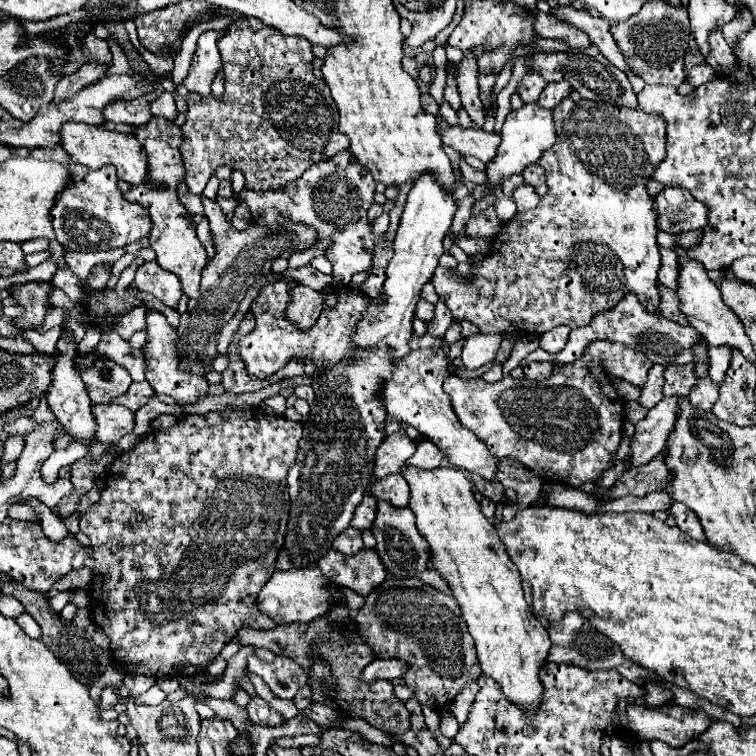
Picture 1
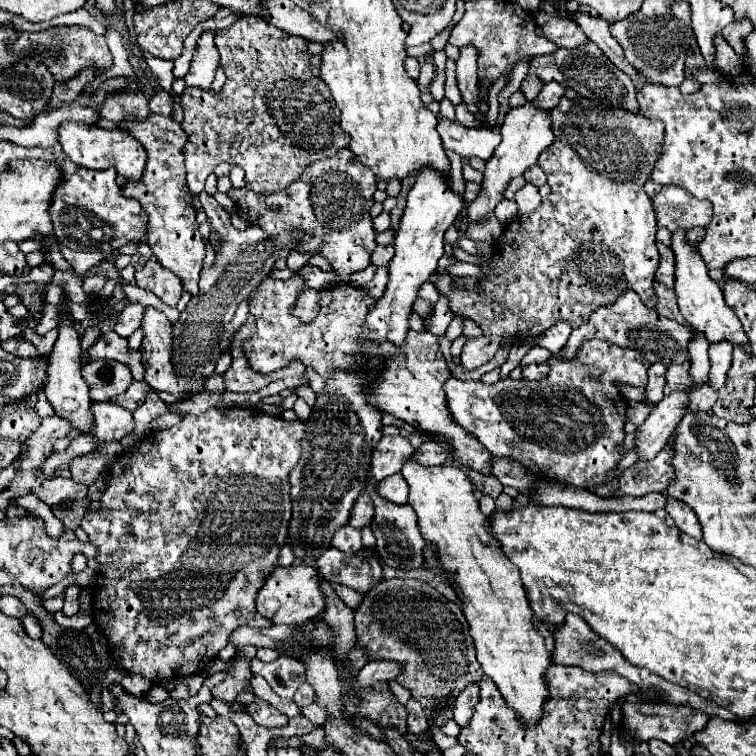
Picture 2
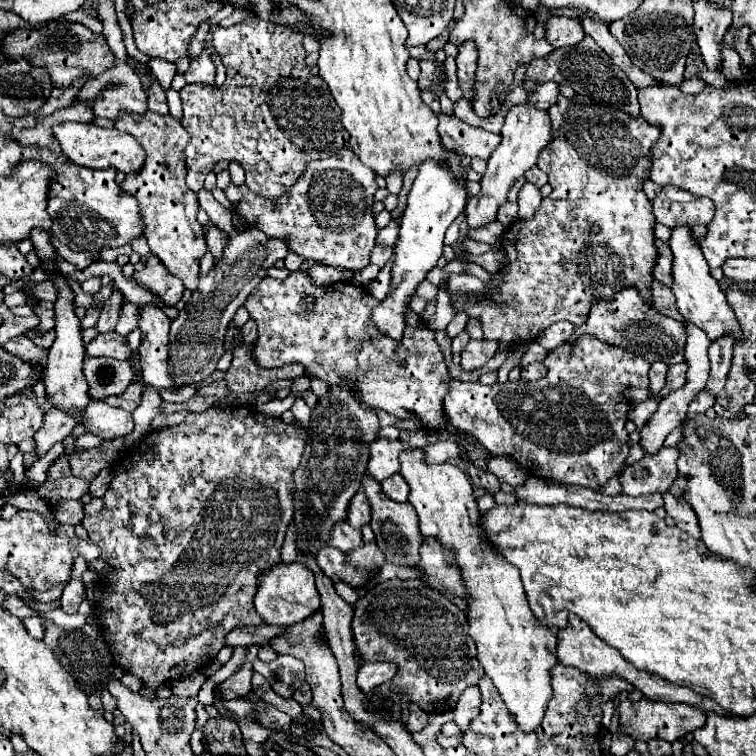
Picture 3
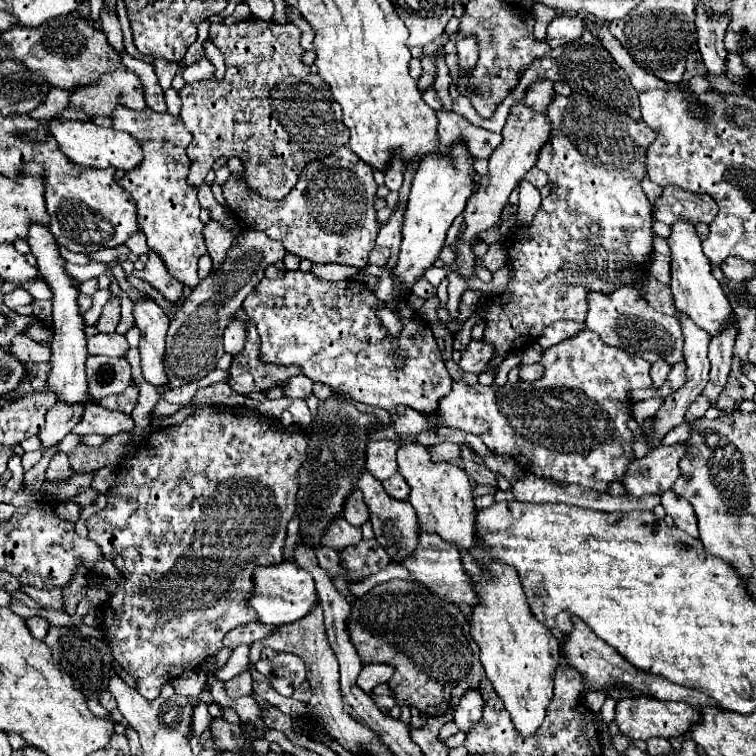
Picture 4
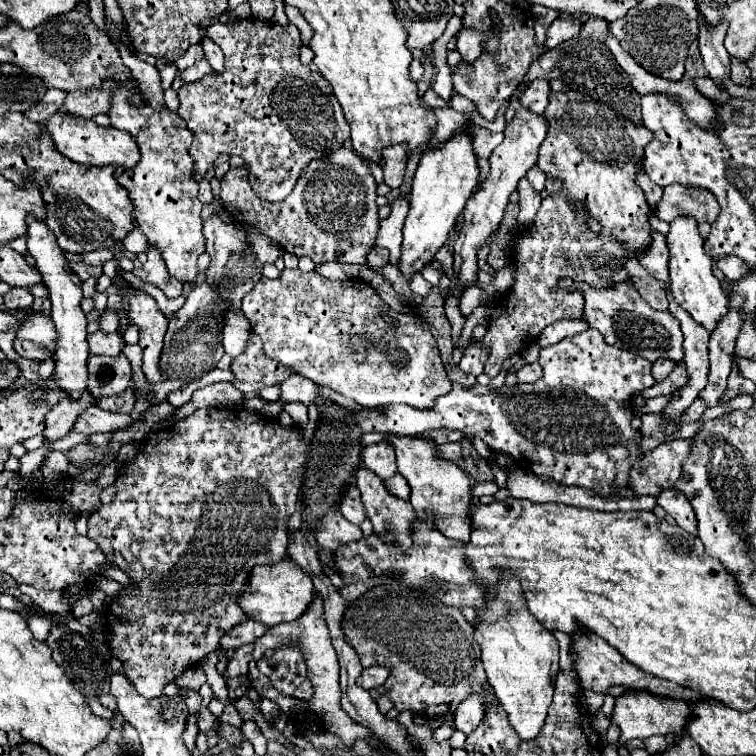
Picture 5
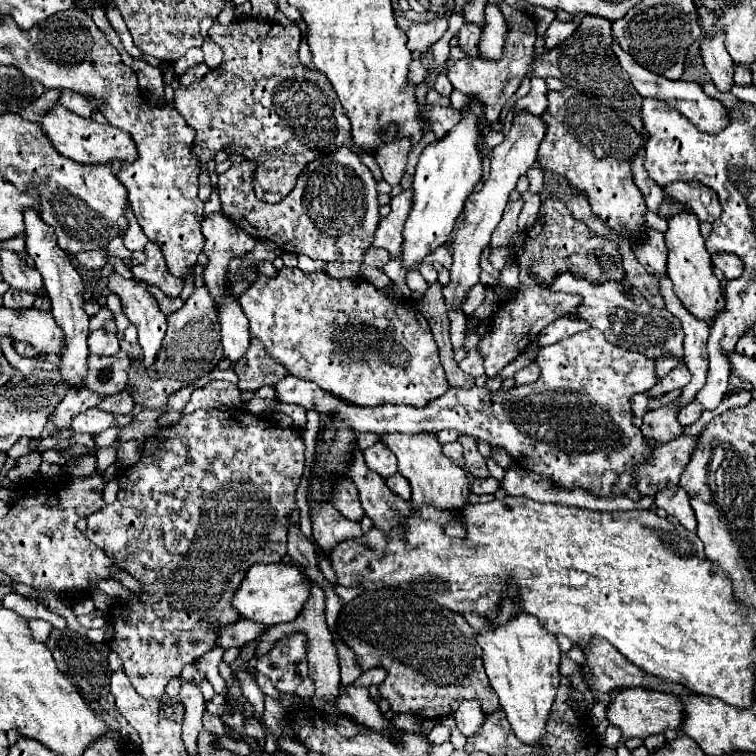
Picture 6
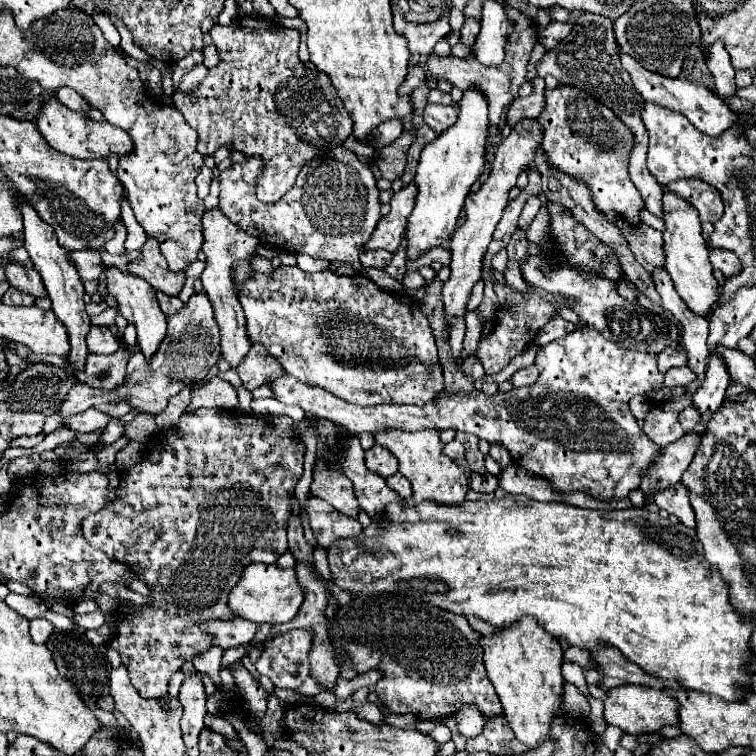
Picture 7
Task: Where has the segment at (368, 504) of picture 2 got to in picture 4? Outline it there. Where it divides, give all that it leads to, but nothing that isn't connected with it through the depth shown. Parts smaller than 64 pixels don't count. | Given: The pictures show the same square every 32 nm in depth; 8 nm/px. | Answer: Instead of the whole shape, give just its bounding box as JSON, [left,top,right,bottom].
[342,488,368,526]

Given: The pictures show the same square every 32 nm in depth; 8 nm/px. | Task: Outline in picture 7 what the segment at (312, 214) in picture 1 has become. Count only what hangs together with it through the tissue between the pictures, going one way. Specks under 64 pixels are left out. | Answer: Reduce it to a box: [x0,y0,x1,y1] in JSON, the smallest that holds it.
[218,150,380,262]

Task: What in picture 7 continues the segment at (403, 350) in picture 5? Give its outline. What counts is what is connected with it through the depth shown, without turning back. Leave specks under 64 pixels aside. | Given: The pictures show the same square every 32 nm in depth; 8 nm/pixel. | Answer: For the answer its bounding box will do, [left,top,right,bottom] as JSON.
[240,266,442,406]

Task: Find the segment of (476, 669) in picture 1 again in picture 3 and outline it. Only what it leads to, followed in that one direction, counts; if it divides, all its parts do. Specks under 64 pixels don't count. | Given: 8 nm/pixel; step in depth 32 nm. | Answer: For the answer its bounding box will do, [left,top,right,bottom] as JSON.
[352,580,484,714]

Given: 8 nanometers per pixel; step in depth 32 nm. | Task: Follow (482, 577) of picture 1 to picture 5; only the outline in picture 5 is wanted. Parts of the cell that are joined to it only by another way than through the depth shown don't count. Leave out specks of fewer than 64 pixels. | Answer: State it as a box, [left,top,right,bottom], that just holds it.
[386,436,558,740]

